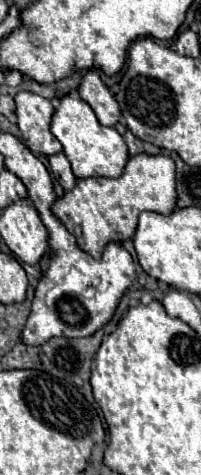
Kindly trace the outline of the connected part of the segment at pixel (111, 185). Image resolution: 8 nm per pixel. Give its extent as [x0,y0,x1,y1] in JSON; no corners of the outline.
[52,156,176,260]

